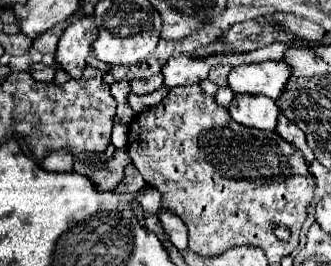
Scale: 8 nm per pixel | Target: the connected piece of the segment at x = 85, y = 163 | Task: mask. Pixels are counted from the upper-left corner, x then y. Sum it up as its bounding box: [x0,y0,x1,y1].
[72,148,130,192]

